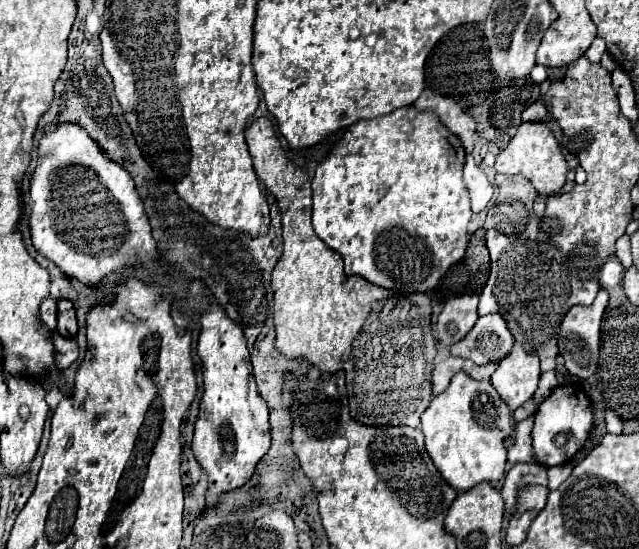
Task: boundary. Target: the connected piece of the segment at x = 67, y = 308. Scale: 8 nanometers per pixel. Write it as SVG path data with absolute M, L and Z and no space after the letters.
M58 300L58 328L62 338L76 338L76 312L70 300Z

